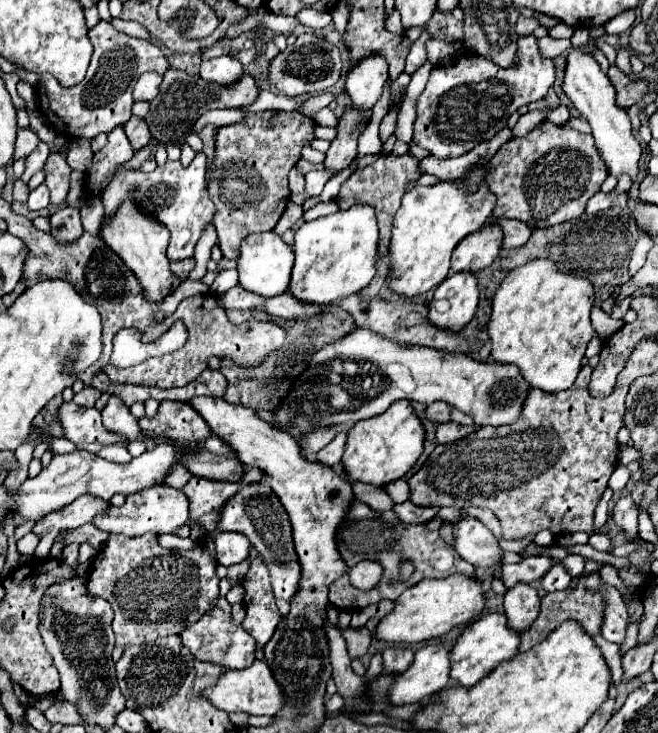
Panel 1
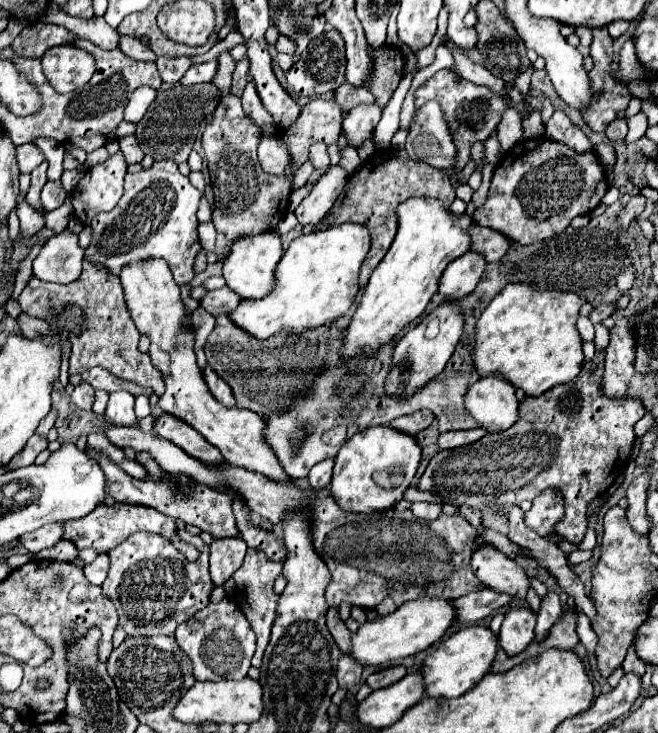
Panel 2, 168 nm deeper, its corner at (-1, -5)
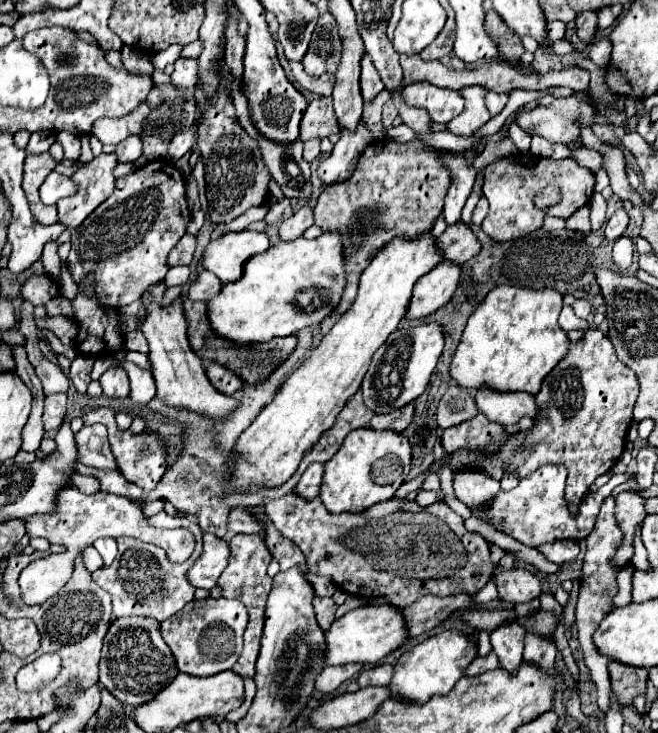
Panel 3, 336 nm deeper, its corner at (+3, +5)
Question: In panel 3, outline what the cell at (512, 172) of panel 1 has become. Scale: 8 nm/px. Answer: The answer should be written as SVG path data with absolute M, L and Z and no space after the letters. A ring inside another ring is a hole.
M510 157L510 159L496 161L494 165L488 165L488 169L484 171L482 193L488 199L490 209L486 219L480 225L482 231L490 235L494 241L512 241L516 237L524 237L540 229L546 211L540 211L534 207L534 197L546 185L558 187L564 195L556 207L548 209L548 213L554 217L568 219L574 211L590 203L594 193L594 173L590 169L580 167L574 159L560 159L560 161L538 159L532 165L522 165L518 163L516 157Z

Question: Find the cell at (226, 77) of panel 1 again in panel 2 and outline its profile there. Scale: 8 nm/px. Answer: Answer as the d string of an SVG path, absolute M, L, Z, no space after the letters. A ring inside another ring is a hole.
M208 61L208 63L192 65L192 67L184 73L182 83L184 83L184 85L190 85L190 83L212 81L212 79L214 79L214 75L216 75L216 67L218 67L218 63L216 63L216 61Z

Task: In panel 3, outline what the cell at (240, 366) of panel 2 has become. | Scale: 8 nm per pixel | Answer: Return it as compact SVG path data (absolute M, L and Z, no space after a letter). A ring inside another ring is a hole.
M184 299L182 301L182 309L184 309L184 317L188 321L188 343L192 347L192 351L200 357L200 359L208 359L208 361L216 361L218 365L234 371L244 383L250 383L254 385L256 381L262 381L266 379L278 363L282 363L296 347L296 337L290 335L290 337L282 337L282 339L274 339L270 343L264 343L264 345L234 345L226 339L220 339L214 335L214 331L210 329L210 321L206 317L206 303L202 301L190 301L190 299ZM276 363L276 365L274 365ZM254 367L258 367L258 373L254 373ZM260 375L260 377L256 377Z

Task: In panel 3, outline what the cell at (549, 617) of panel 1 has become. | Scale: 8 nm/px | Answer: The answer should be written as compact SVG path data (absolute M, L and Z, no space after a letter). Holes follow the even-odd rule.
M490 653L488 657L476 657L468 669L466 669L466 677L476 677L476 675L482 675L486 671L492 671L498 667L498 661L496 661L496 653Z

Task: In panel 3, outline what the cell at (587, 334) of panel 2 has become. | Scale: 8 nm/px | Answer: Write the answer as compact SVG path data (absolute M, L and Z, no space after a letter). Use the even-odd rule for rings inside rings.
M564 307L560 313L560 327L564 331L572 331L572 329L588 329L588 321L578 319L572 311L572 307Z

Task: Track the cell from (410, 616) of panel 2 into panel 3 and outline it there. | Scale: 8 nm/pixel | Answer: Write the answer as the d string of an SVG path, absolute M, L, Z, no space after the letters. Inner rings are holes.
M362 605L348 611L344 617L332 623L332 629L326 631L326 665L346 665L346 663L378 663L390 651L398 649L408 639L404 629L404 617L398 607L392 605Z

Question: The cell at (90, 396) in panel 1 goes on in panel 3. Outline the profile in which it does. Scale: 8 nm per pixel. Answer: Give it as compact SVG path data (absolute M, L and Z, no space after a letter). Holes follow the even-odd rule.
M82 353L72 361L68 377L74 383L74 387L78 389L78 393L86 393L92 367L94 367L94 357L88 357L88 355L82 355Z

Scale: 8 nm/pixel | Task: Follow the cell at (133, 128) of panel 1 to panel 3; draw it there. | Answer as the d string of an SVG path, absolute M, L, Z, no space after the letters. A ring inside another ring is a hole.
M130 135L128 139L124 139L116 145L118 163L134 163L140 155L142 155L142 141L136 135Z

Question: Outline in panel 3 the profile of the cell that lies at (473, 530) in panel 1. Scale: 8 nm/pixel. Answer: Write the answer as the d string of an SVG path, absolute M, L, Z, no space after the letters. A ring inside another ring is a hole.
M512 569L506 573L500 573L494 577L496 587L498 587L498 599L504 603L528 603L536 597L540 597L540 581L536 575L524 569Z

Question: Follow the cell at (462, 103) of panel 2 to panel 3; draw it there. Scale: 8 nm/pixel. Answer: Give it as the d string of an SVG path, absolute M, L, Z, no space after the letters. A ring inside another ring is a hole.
M428 81L404 87L402 99L410 107L426 109L434 123L444 123L444 125L464 111L464 97L460 95L460 91L440 89Z

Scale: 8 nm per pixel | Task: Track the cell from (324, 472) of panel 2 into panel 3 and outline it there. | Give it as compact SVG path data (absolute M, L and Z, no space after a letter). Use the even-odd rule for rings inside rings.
M312 463L304 475L300 477L298 485L296 485L296 495L304 497L304 499L314 499L320 491L320 483L322 483L322 473L324 473L324 465L322 463Z

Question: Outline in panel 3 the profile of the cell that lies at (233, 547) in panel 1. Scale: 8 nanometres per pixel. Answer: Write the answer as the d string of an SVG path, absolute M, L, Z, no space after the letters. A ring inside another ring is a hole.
M204 533L204 551L202 555L194 561L192 569L188 571L188 581L192 587L200 589L212 589L224 571L224 565L228 565L230 557L230 547L226 541L218 539L212 533Z

